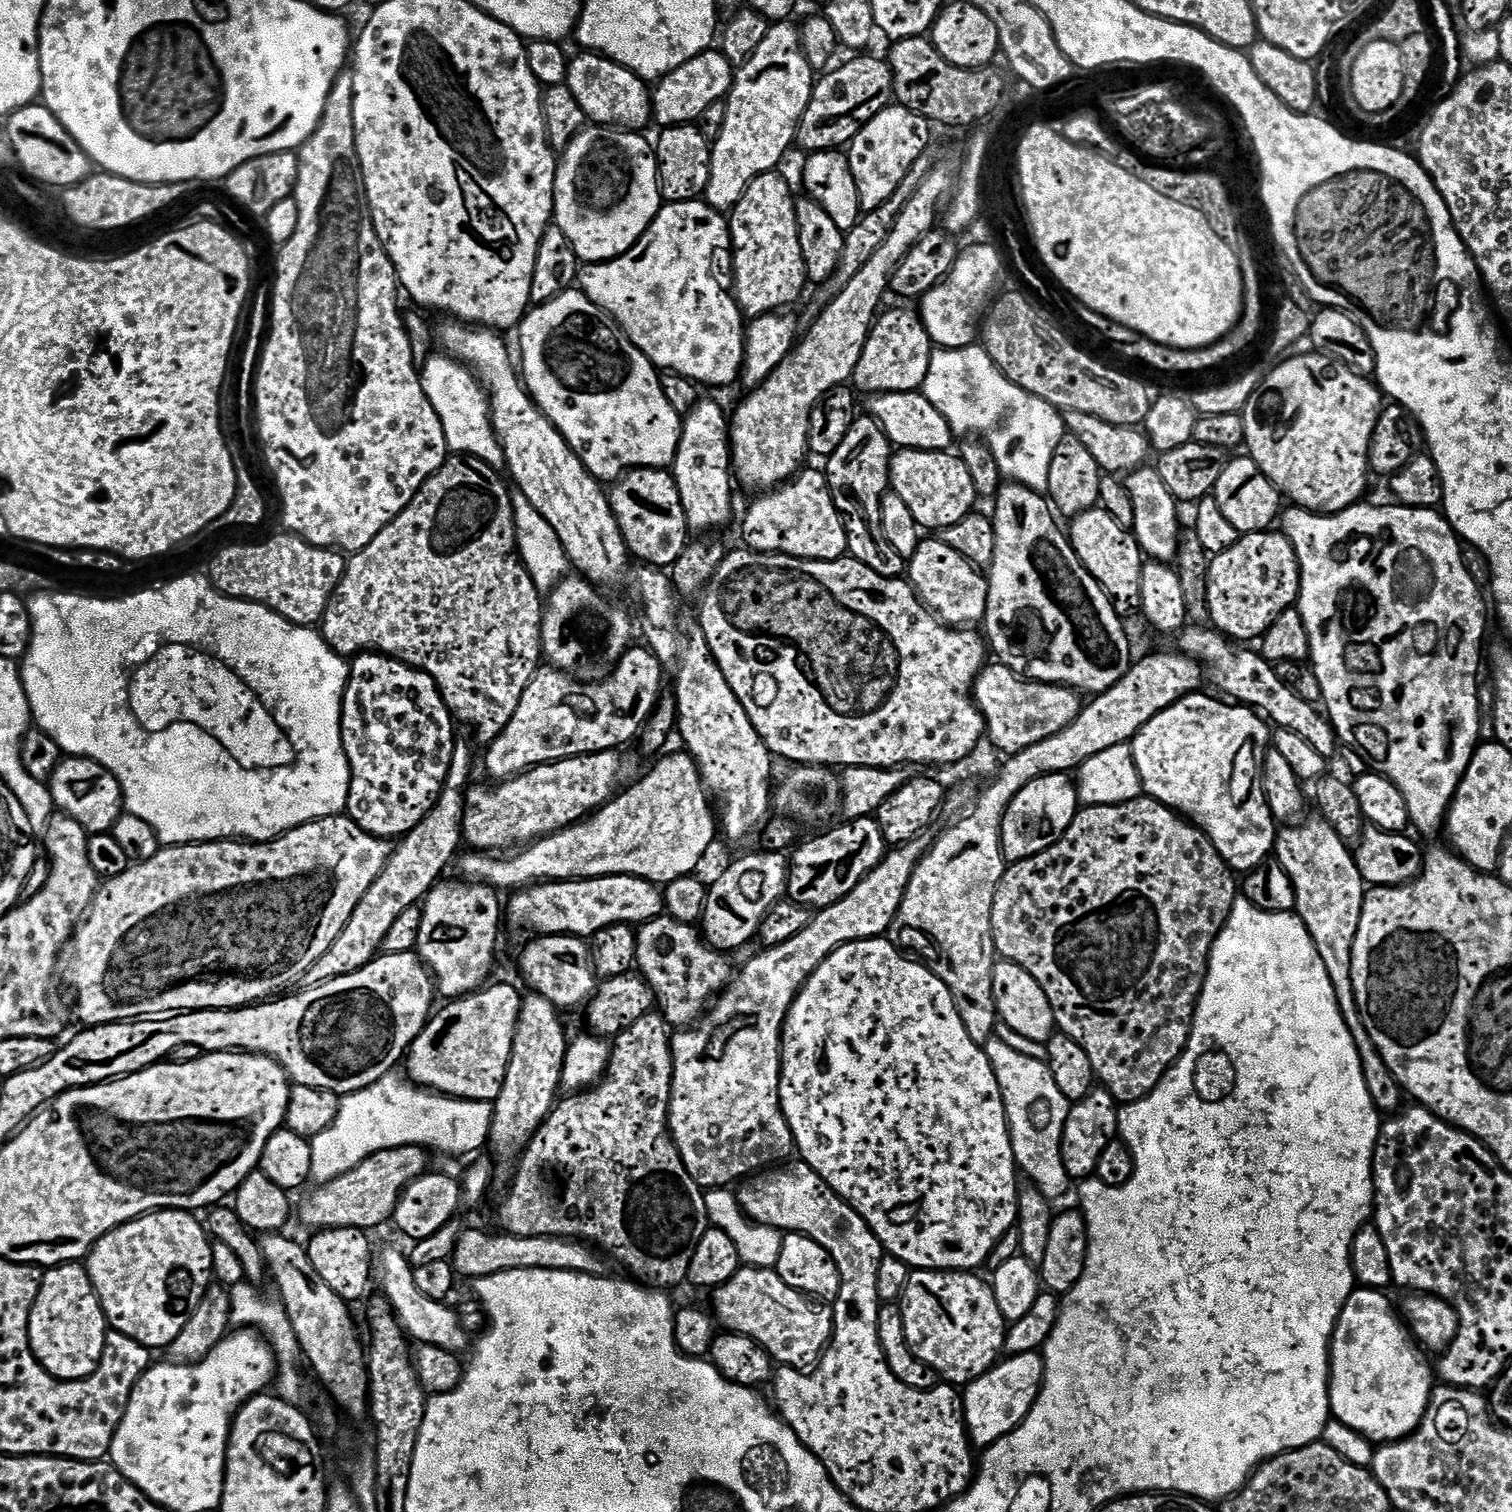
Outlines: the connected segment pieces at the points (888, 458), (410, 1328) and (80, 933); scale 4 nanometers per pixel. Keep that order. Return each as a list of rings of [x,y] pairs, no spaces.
[[[864,414],[850,426],[850,434],[842,438],[842,446],[827,457],[826,475],[836,506],[847,517],[844,522],[844,529],[848,532],[847,555],[870,566],[870,570],[878,574],[900,578],[905,575],[906,562],[896,553],[894,546],[886,542],[880,509],[884,493],[890,488],[893,455],[892,444],[880,428],[880,423]]]
[[[386,1250],[381,1254],[381,1256],[379,1253],[376,1272],[378,1275],[378,1284],[380,1280],[380,1284],[382,1286],[382,1288],[380,1288],[381,1293],[391,1303],[392,1310],[399,1318],[401,1326],[415,1343],[418,1343],[419,1345],[428,1344],[438,1346],[439,1349],[448,1350],[456,1355],[461,1355],[462,1353],[464,1353],[463,1351],[467,1348],[467,1346],[469,1349],[469,1333],[467,1333],[461,1326],[456,1316],[455,1309],[453,1307],[448,1308],[449,1305],[447,1303],[444,1303],[443,1301],[428,1298],[418,1290],[418,1286],[416,1286],[414,1283],[414,1274],[411,1261],[405,1253],[403,1255],[398,1250]]]
[[[347,814],[327,816],[309,824],[298,826],[276,840],[245,842],[242,840],[203,840],[201,844],[174,844],[161,847],[150,862],[132,864],[126,874],[104,880],[96,889],[96,896],[73,937],[62,953],[62,968],[68,971],[68,980],[76,991],[76,1016],[81,1025],[123,1024],[125,1020],[147,1020],[170,1016],[177,1012],[197,1012],[215,1008],[246,1008],[283,993],[290,984],[299,981],[334,946],[334,938],[350,922],[350,914],[362,902],[362,894],[374,886],[378,874],[388,865],[393,845],[387,839],[366,834]]]

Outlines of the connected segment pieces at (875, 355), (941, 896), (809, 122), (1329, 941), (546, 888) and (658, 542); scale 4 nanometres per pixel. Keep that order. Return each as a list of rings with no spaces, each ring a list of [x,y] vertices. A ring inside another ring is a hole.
[[[900,307],[904,308],[881,311],[876,323],[872,325],[872,333],[868,336],[862,358],[858,358],[858,366],[851,379],[851,383],[861,393],[915,392],[923,389],[934,345],[919,315],[913,309],[912,312],[908,309],[911,307]]]
[[[978,795],[972,806],[972,813],[962,817],[957,824],[950,825],[937,840],[933,839],[928,851],[917,862],[910,886],[906,886],[902,906],[886,936],[946,982],[954,998],[954,1006],[958,1006],[962,1026],[966,1026],[966,1034],[970,1034],[976,1044],[984,1046],[994,1036],[998,1023],[992,981],[992,971],[998,963],[992,937],[992,911],[994,894],[998,882],[1002,882],[1004,877],[1006,861],[1000,842],[1000,820],[988,820],[990,805]]]
[[[872,54],[853,55],[848,58],[852,60],[846,61],[841,68],[839,66],[833,67],[815,81],[812,97],[802,114],[800,125],[796,131],[796,144],[799,147],[804,147],[805,153],[811,154],[843,149],[851,144],[852,139],[858,134],[858,130],[862,130],[862,126],[866,126],[866,122],[870,122],[870,118],[874,118],[874,114],[878,114],[893,103],[891,66],[888,65],[887,59],[880,57],[879,60],[876,56],[868,55]]]
[[[1307,820],[1281,827],[1277,831],[1274,860],[1284,868],[1290,882],[1293,883],[1296,895],[1295,915],[1299,916],[1306,926],[1318,950],[1318,958],[1322,958],[1326,965],[1326,974],[1330,974],[1330,986],[1334,986],[1338,1010],[1342,1010],[1342,1018],[1360,1055],[1362,1074],[1366,1078],[1366,1090],[1370,1090],[1370,1098],[1381,1113],[1392,1114],[1401,1107],[1402,1089],[1394,1078],[1390,1066],[1386,1066],[1382,1054],[1378,1054],[1362,1022],[1358,1002],[1354,998],[1352,981],[1354,938],[1358,934],[1358,922],[1362,918],[1366,885],[1362,874],[1358,874],[1353,849],[1345,844],[1342,838],[1338,838],[1338,834],[1334,834],[1334,830],[1325,820]]]
[[[599,876],[589,880],[553,880],[551,882],[533,882],[527,886],[517,887],[517,892],[509,900],[506,900],[506,920],[516,928],[529,928],[532,934],[541,936],[578,936],[581,938],[591,938],[606,930],[615,924],[627,924],[629,926],[639,926],[650,922],[654,918],[665,915],[664,910],[664,893],[657,885],[651,884],[649,880],[643,880],[637,876]]]
[[[633,468],[625,472],[610,488],[612,513],[622,530],[629,553],[641,565],[668,570],[690,543],[686,510],[678,498],[678,486],[671,471],[662,468]]]

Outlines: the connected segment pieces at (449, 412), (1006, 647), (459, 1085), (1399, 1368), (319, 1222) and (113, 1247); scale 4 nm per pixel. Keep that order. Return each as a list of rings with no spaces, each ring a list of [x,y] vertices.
[[[434,354],[421,367],[420,381],[442,421],[449,451],[455,455],[476,457],[494,469],[503,469],[506,466],[505,452],[493,430],[491,403],[475,373],[446,354]]]
[[[1011,482],[1001,483],[1001,488],[996,492],[996,509],[990,512],[990,519],[994,526],[994,558],[986,572],[988,582],[988,601],[986,602],[986,614],[982,621],[982,632],[986,637],[987,647],[990,649],[999,663],[1005,664],[1015,676],[1022,676],[1025,680],[1037,680],[1043,684],[1061,684],[1063,688],[1073,689],[1081,694],[1099,694],[1110,690],[1112,686],[1119,682],[1127,674],[1129,668],[1134,663],[1132,656],[1132,644],[1128,641],[1128,632],[1124,629],[1125,621],[1114,610],[1110,598],[1094,582],[1092,575],[1082,566],[1078,554],[1072,549],[1071,539],[1060,529],[1061,521],[1054,511],[1051,503],[1041,493],[1030,490],[1021,484]]]
[[[492,982],[473,992],[470,1002],[445,1003],[445,1008],[429,1019],[408,1047],[407,1079],[455,1100],[496,1101],[510,1066],[521,999],[522,992],[514,985]]]
[[[1353,1289],[1329,1348],[1329,1409],[1333,1417],[1378,1444],[1415,1432],[1434,1391],[1433,1369],[1431,1372],[1414,1350],[1411,1333],[1396,1320],[1385,1296],[1379,1289]]]
[[[402,1146],[382,1150],[370,1158],[366,1158],[354,1170],[334,1178],[330,1182],[313,1187],[313,1192],[298,1204],[298,1216],[311,1230],[325,1228],[358,1228],[373,1230],[379,1224],[393,1219],[399,1196],[404,1188],[410,1186],[420,1176],[429,1171],[429,1153],[423,1148]]]
[[[188,1210],[149,1212],[110,1230],[92,1247],[86,1257],[88,1277],[111,1331],[126,1334],[126,1338],[134,1338],[134,1342],[142,1342],[142,1346],[153,1350],[167,1349],[182,1334],[182,1326],[190,1322],[190,1314],[198,1310],[198,1302],[202,1302],[214,1280],[212,1240],[205,1225],[192,1216],[195,1215]]]

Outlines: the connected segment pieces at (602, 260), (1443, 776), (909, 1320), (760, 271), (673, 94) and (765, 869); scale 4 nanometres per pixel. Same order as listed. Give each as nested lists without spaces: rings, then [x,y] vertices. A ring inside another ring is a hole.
[[[585,126],[582,131],[566,146],[564,152],[559,153],[556,166],[556,181],[554,182],[554,224],[570,238],[570,246],[574,246],[574,254],[584,264],[606,264],[610,260],[617,260],[622,254],[626,254],[642,238],[642,234],[652,225],[652,219],[659,214],[662,207],[660,194],[660,175],[656,165],[656,154],[650,140],[636,130],[625,130],[615,126]]]
[[[1361,502],[1335,514],[1321,514],[1288,506],[1282,512],[1282,531],[1285,538],[1294,546],[1294,554],[1300,563],[1298,607],[1302,614],[1302,622],[1306,622],[1306,634],[1310,638],[1310,667],[1318,678],[1318,686],[1322,686],[1322,708],[1332,722],[1336,739],[1343,747],[1345,744],[1346,747],[1353,748],[1368,763],[1367,767],[1371,771],[1394,782],[1394,786],[1402,790],[1411,827],[1416,827],[1424,836],[1432,836],[1439,828],[1441,831],[1445,827],[1448,807],[1456,797],[1456,791],[1470,766],[1472,755],[1481,743],[1482,709],[1479,692],[1482,684],[1481,681],[1476,681],[1476,675],[1480,672],[1480,660],[1482,664],[1482,653],[1485,651],[1484,596],[1480,593],[1471,570],[1464,565],[1464,556],[1460,553],[1460,537],[1453,532],[1448,521],[1437,509],[1391,507],[1383,508],[1380,504]]]
[[[913,1271],[908,1277],[908,1285],[902,1297],[902,1311],[906,1342],[922,1363],[934,1369],[941,1381],[953,1386],[967,1386],[982,1374],[986,1374],[1001,1359],[1006,1321],[1002,1310],[998,1310],[998,1298],[994,1298],[991,1283],[985,1277],[983,1280],[975,1271]]]
[[[779,171],[767,172],[754,182],[742,194],[742,198],[730,210],[730,227],[732,229],[732,272],[736,275],[734,295],[740,311],[751,318],[791,309],[792,303],[804,292],[804,284],[809,283],[806,262],[802,258],[802,246],[798,243],[798,218],[796,217],[797,197],[792,196],[792,188],[788,180],[780,176]]]
[[[709,50],[690,58],[678,70],[667,72],[651,89],[652,120],[660,123],[661,129],[676,124],[696,124],[710,106],[721,103],[732,89],[734,66],[719,50]]]
[[[760,850],[757,856],[744,856],[736,860],[716,881],[711,881],[704,918],[702,935],[717,952],[732,954],[735,948],[757,939],[766,914],[788,890],[789,857],[784,852]]]

